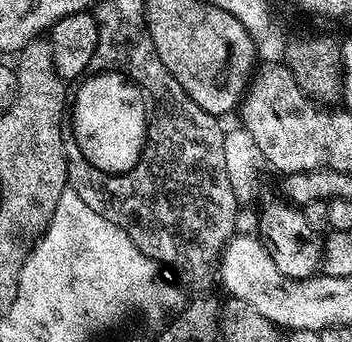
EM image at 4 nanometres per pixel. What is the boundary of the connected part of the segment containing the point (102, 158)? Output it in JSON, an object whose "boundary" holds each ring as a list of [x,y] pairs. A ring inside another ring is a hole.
{"boundary":[[[98,71],[86,77],[71,106],[78,147],[87,162],[107,174],[131,170],[140,160],[147,141],[149,102],[142,87],[119,71]]]}

